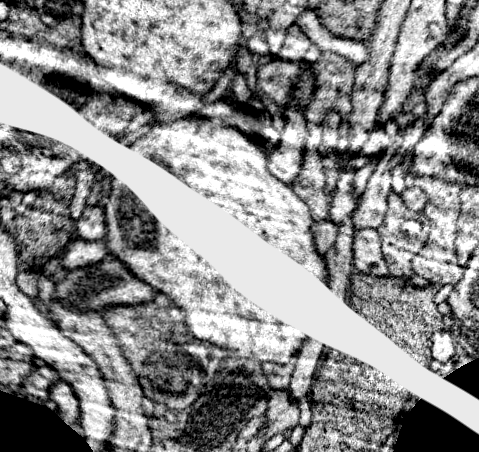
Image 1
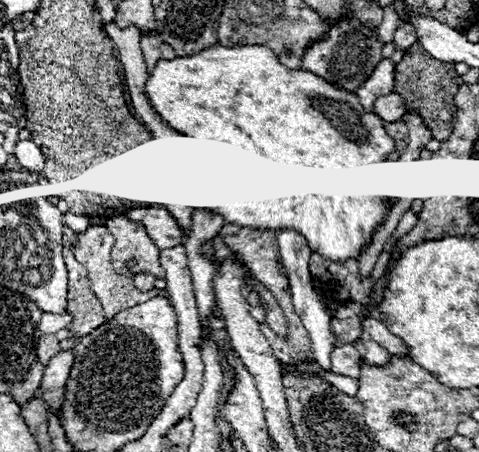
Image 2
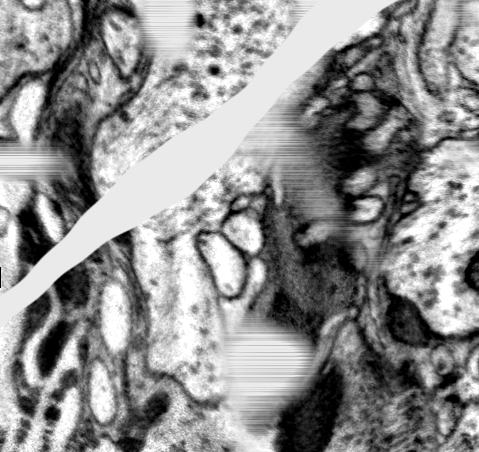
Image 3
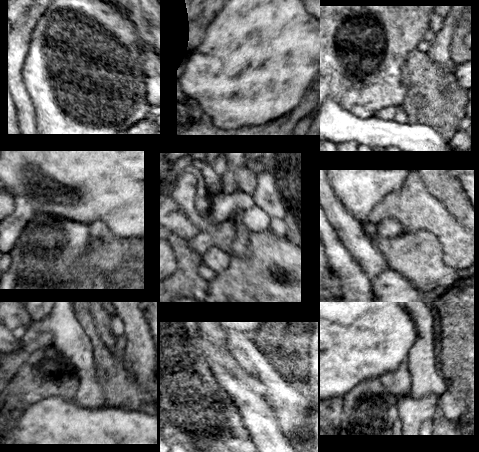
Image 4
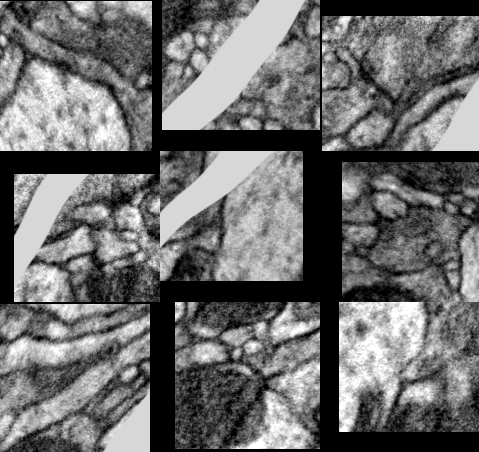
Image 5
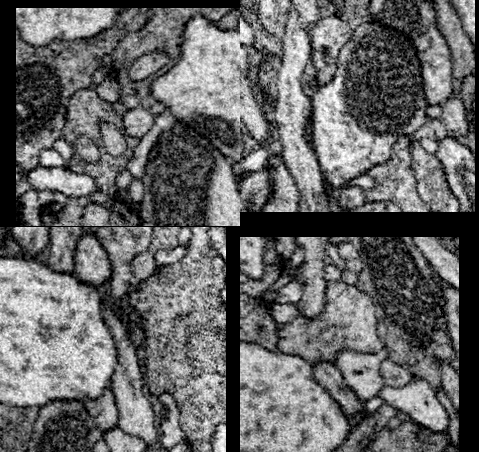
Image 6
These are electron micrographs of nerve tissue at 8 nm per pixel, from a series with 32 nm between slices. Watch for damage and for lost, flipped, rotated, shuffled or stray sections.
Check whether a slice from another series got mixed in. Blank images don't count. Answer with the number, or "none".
3

